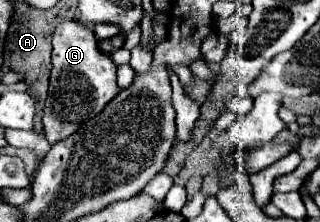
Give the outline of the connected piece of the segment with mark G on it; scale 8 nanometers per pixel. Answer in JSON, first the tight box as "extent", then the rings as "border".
{"extent":[43,19,117,145],"border":[[[63,19],[53,33],[53,69],[49,79],[49,97],[43,109],[43,133],[53,145],[75,133],[85,121],[103,111],[103,107],[117,95],[115,63],[109,55],[99,51],[99,39],[93,29],[75,19]]]}

